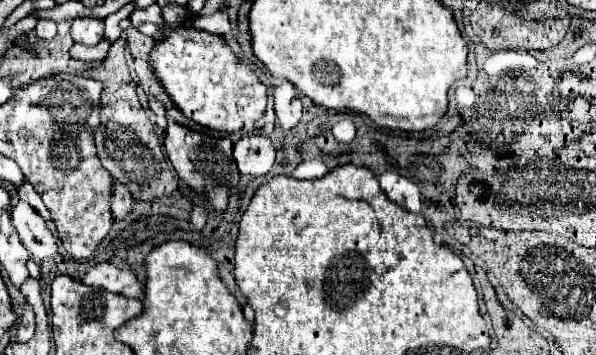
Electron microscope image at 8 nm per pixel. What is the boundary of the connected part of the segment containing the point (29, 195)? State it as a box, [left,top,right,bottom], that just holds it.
[18,180,50,220]

